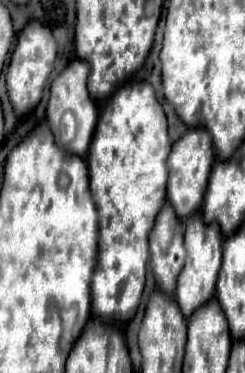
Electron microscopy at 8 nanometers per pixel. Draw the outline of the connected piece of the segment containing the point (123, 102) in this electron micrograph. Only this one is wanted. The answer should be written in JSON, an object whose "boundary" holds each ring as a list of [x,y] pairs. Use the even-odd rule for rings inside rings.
{"boundary":[[[126,82],[118,88],[108,104],[104,106],[98,126],[86,154],[90,172],[90,190],[100,216],[100,238],[98,238],[98,262],[92,276],[92,314],[104,322],[116,322],[124,326],[136,312],[140,296],[146,282],[146,262],[148,252],[148,232],[152,228],[154,216],[166,202],[166,180],[168,180],[168,156],[172,142],[168,136],[168,120],[162,104],[150,82]]]}

